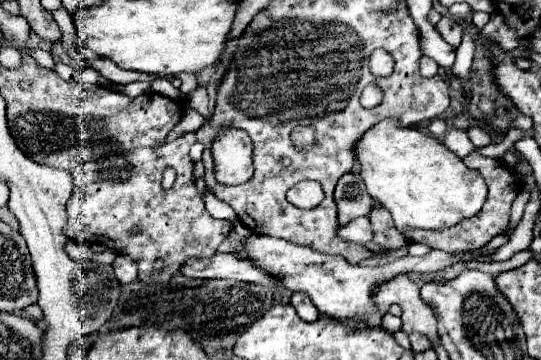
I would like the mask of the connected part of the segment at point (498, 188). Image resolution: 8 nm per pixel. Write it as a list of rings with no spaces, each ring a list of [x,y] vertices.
[[[478,152],[468,154],[464,158],[464,164],[468,168],[476,168],[488,184],[488,198],[486,198],[486,204],[482,206],[480,214],[476,214],[476,218],[468,218],[468,220],[448,228],[448,230],[408,230],[408,234],[406,234],[408,240],[422,242],[422,244],[428,244],[430,248],[438,248],[438,250],[444,250],[444,252],[466,252],[466,250],[476,250],[476,248],[484,246],[488,240],[492,240],[496,234],[500,234],[508,226],[510,204],[520,190],[520,186],[518,186],[520,180],[510,170],[504,170],[498,160],[486,158]]]

